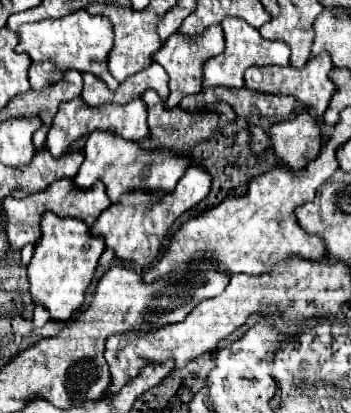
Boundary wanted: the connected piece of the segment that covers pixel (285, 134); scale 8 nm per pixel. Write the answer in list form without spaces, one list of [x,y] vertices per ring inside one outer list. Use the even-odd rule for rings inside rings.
[[[308,111],[274,124],[269,136],[276,157],[294,171],[305,169],[322,147],[322,129]]]

